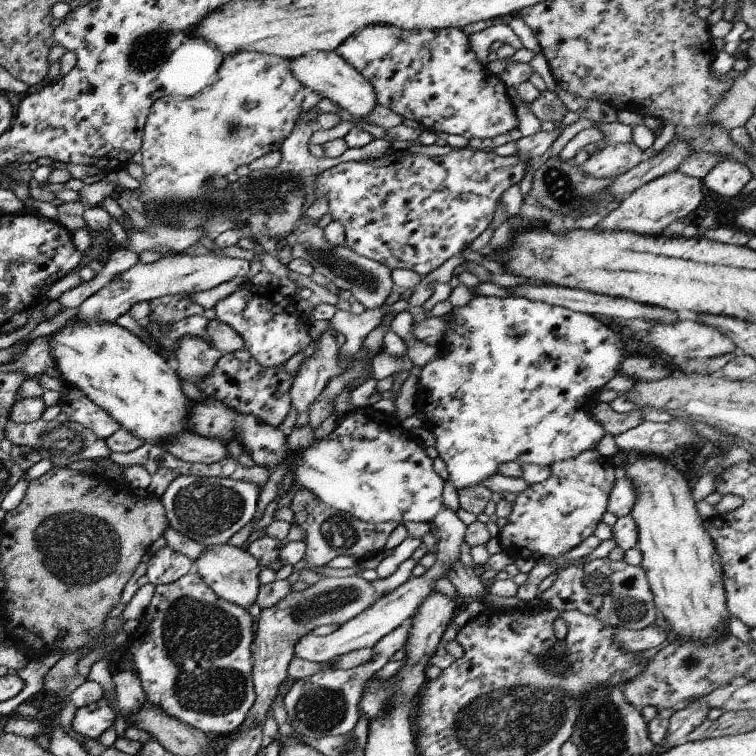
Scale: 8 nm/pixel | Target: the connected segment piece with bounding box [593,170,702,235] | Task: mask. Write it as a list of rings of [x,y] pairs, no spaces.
[[[671,171],[646,182],[621,200],[618,207],[606,214],[594,226],[599,230],[630,230],[640,235],[661,235],[661,230],[673,220],[686,216],[701,202],[702,182],[681,171]]]

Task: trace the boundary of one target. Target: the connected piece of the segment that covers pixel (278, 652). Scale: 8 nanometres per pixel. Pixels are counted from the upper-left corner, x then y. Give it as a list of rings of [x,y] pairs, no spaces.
[[[356,575],[348,577],[322,577],[304,589],[289,591],[281,600],[269,608],[259,611],[257,629],[252,636],[254,650],[252,658],[251,678],[254,688],[254,703],[246,712],[243,722],[237,732],[250,730],[253,727],[261,729],[265,722],[265,713],[287,674],[287,664],[294,657],[294,644],[315,627],[323,625],[341,626],[354,616],[362,613],[378,599],[371,583]]]

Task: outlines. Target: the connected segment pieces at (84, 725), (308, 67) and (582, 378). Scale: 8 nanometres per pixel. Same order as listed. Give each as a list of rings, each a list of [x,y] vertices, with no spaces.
[[[103,696],[93,704],[76,709],[69,724],[75,734],[83,738],[97,738],[113,724],[115,715],[112,708],[105,704]]]
[[[311,51],[288,59],[288,69],[308,91],[327,98],[339,108],[353,116],[365,116],[376,104],[375,93],[369,81],[365,80],[350,64],[347,64],[336,51]]]
[[[473,295],[467,304],[452,307],[443,316],[446,319],[446,325],[442,330],[440,342],[437,344],[440,353],[423,365],[418,374],[417,412],[424,415],[424,425],[435,438],[434,448],[439,458],[445,463],[448,472],[447,481],[453,484],[455,490],[471,485],[481,485],[482,480],[497,473],[499,463],[513,461],[518,465],[523,463],[550,465],[553,461],[562,461],[577,456],[581,451],[595,447],[605,432],[590,415],[589,410],[595,404],[593,394],[598,393],[601,387],[617,374],[621,357],[625,354],[623,343],[621,343],[622,337],[613,325],[587,313],[578,313],[565,307],[512,296],[500,298]]]

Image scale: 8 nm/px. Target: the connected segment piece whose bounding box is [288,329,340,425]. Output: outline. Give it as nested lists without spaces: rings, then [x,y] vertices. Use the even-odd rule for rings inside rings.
[[[326,329],[314,342],[314,351],[310,346],[311,354],[305,357],[298,366],[297,371],[292,376],[291,386],[289,387],[290,406],[297,412],[295,425],[307,425],[308,406],[317,398],[317,395],[323,390],[327,381],[340,374],[340,368],[337,362],[338,347],[335,343],[337,332],[333,329]]]

